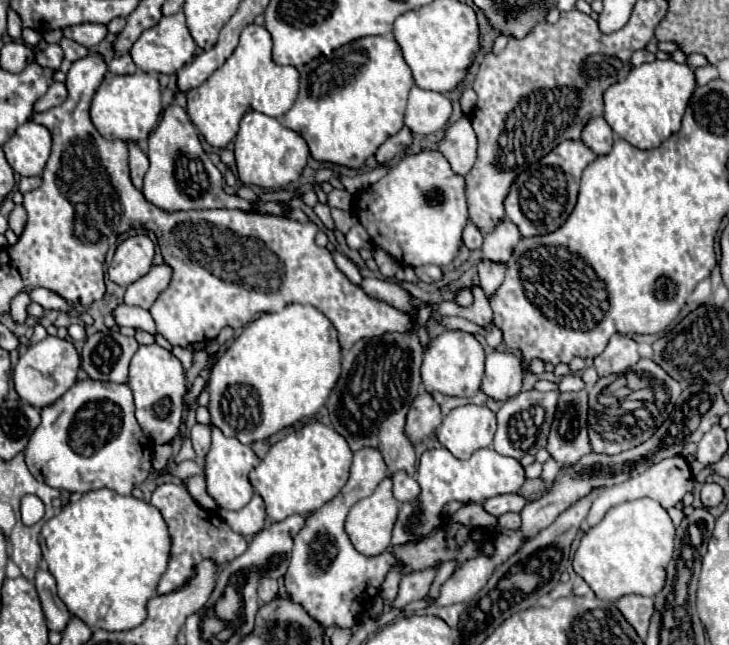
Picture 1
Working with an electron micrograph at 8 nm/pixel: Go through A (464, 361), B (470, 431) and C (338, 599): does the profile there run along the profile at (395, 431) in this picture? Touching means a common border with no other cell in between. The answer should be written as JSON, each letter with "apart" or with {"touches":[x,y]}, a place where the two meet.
{"A":{"touches":[419,370]},"B":"apart","C":{"touches":[381,456]}}

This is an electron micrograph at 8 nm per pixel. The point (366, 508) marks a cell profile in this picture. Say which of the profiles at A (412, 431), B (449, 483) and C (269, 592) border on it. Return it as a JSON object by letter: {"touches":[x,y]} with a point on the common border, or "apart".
{"A":"apart","B":{"touches":[394,523]},"C":"apart"}

